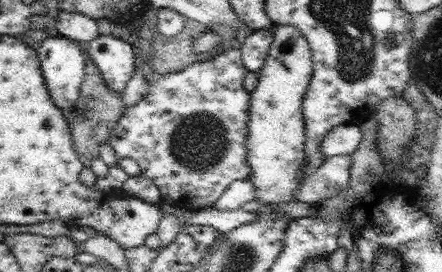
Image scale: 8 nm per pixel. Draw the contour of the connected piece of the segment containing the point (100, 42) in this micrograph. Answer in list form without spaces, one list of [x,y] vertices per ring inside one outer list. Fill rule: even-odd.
[[[98,35],[88,42],[88,57],[96,64],[106,85],[122,94],[138,62],[137,49],[126,41],[126,37]]]

